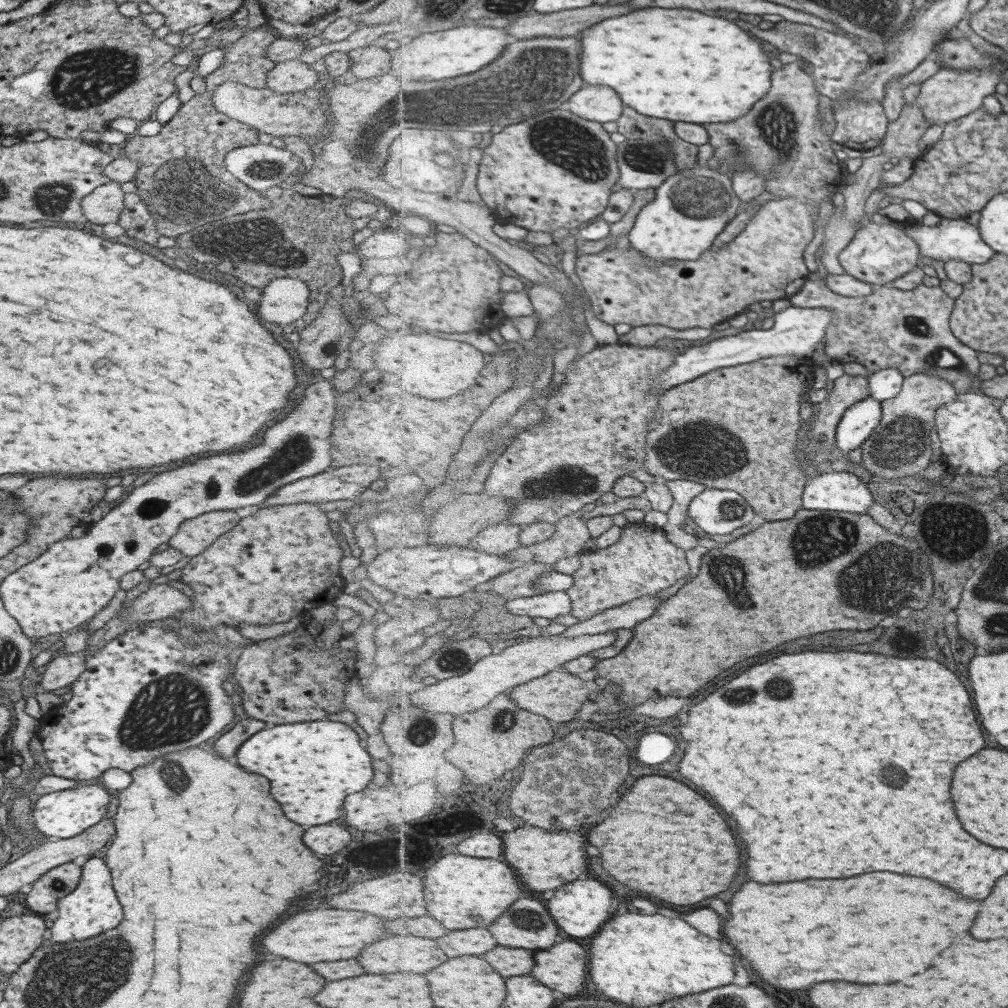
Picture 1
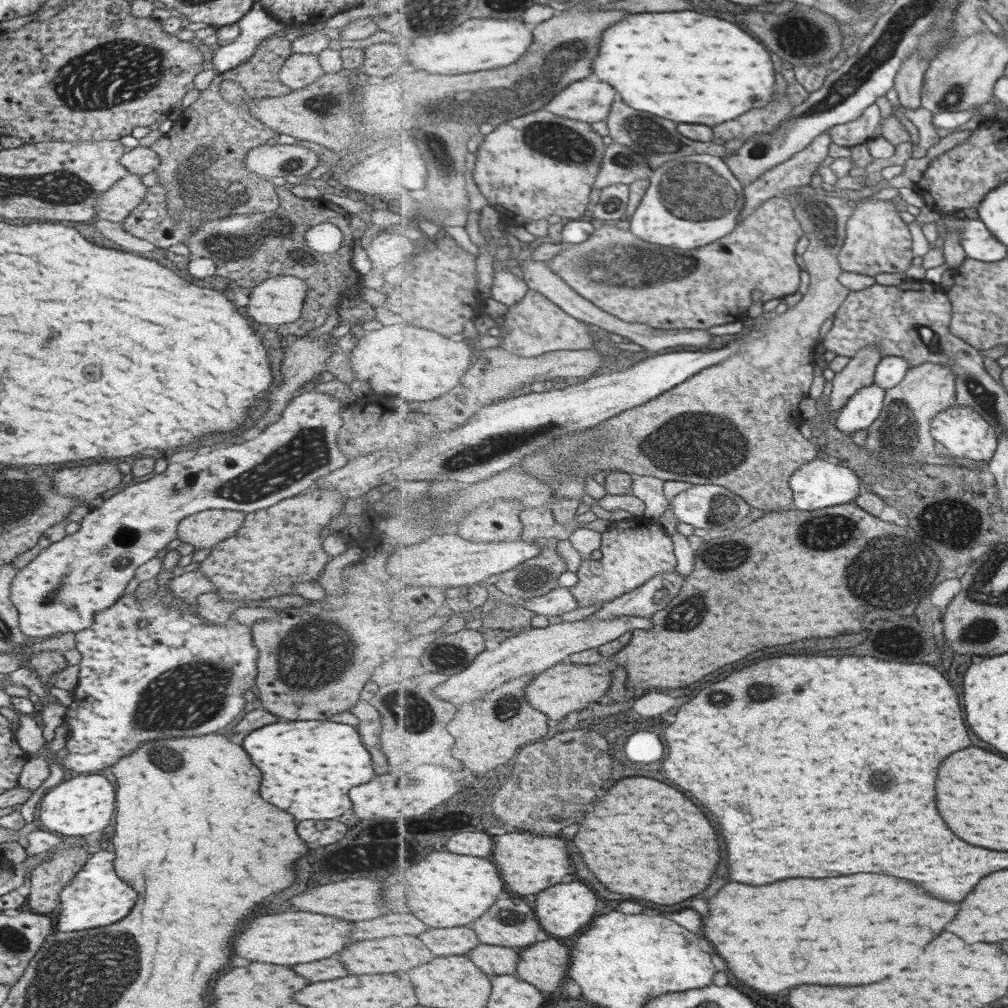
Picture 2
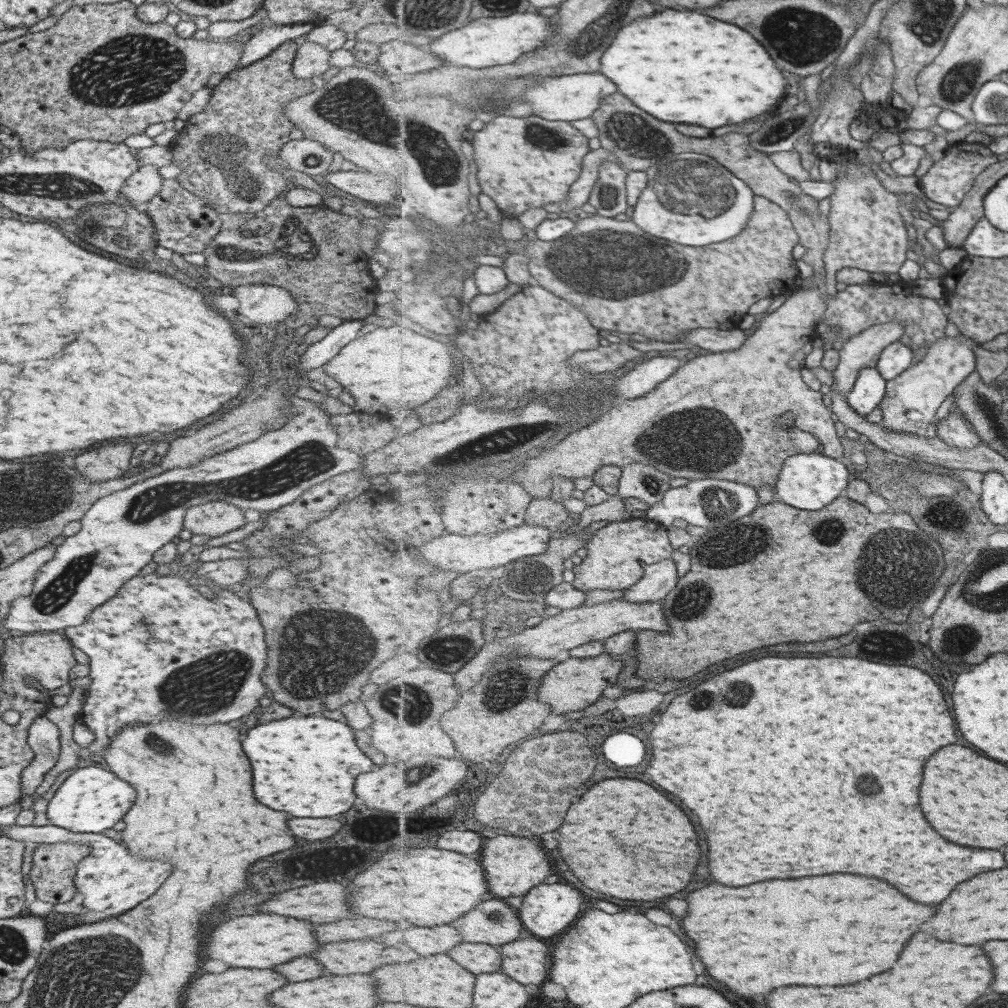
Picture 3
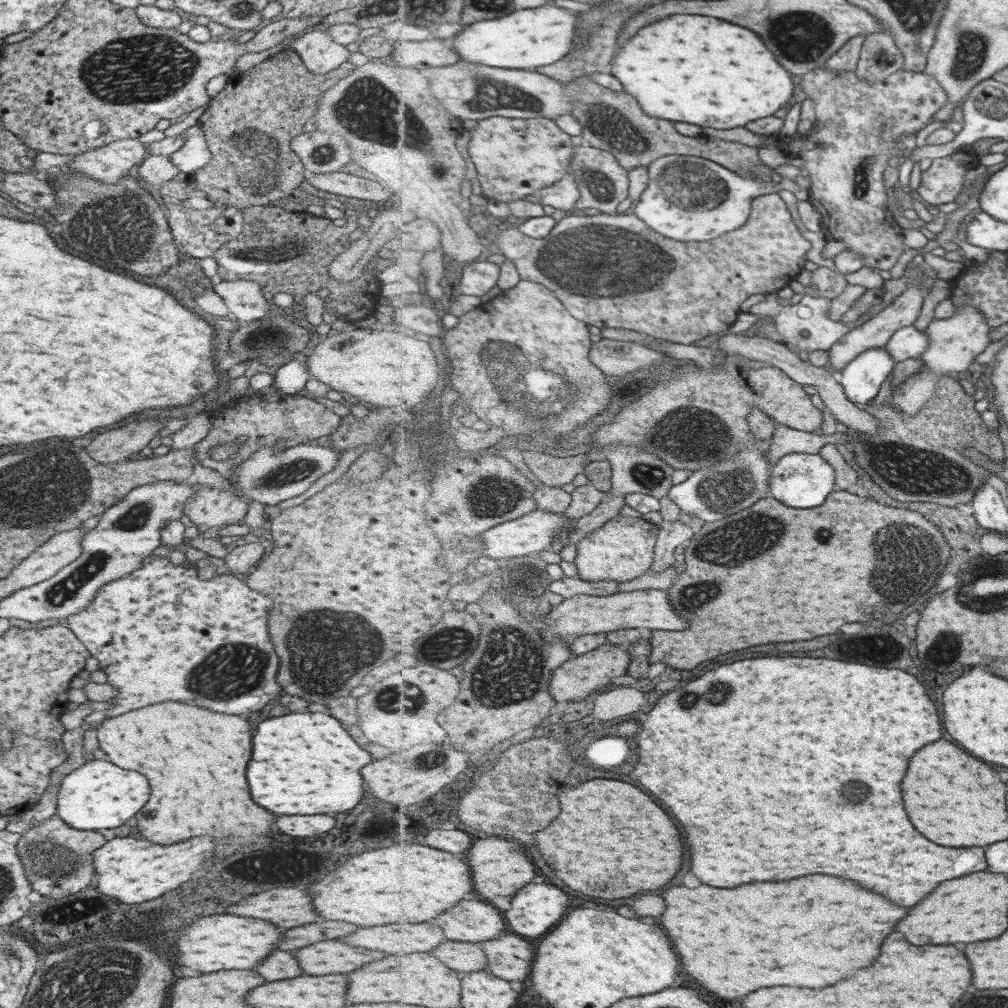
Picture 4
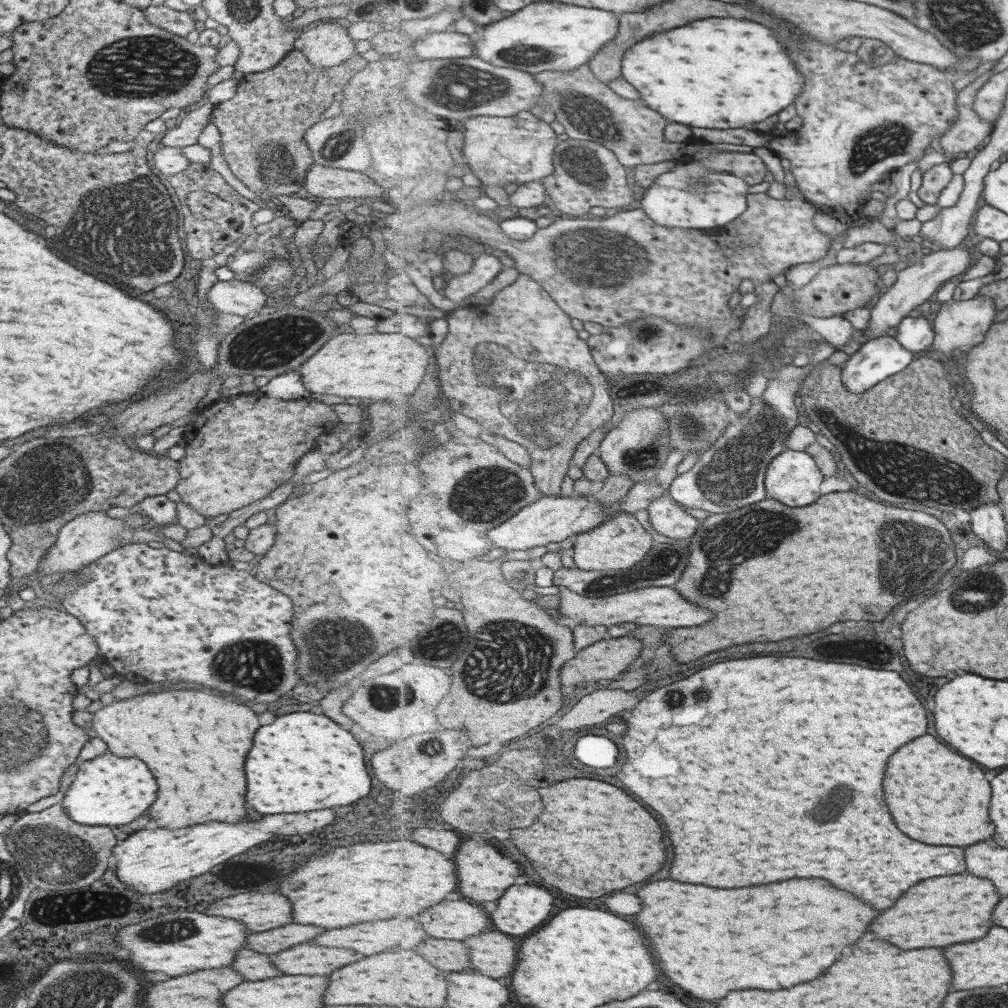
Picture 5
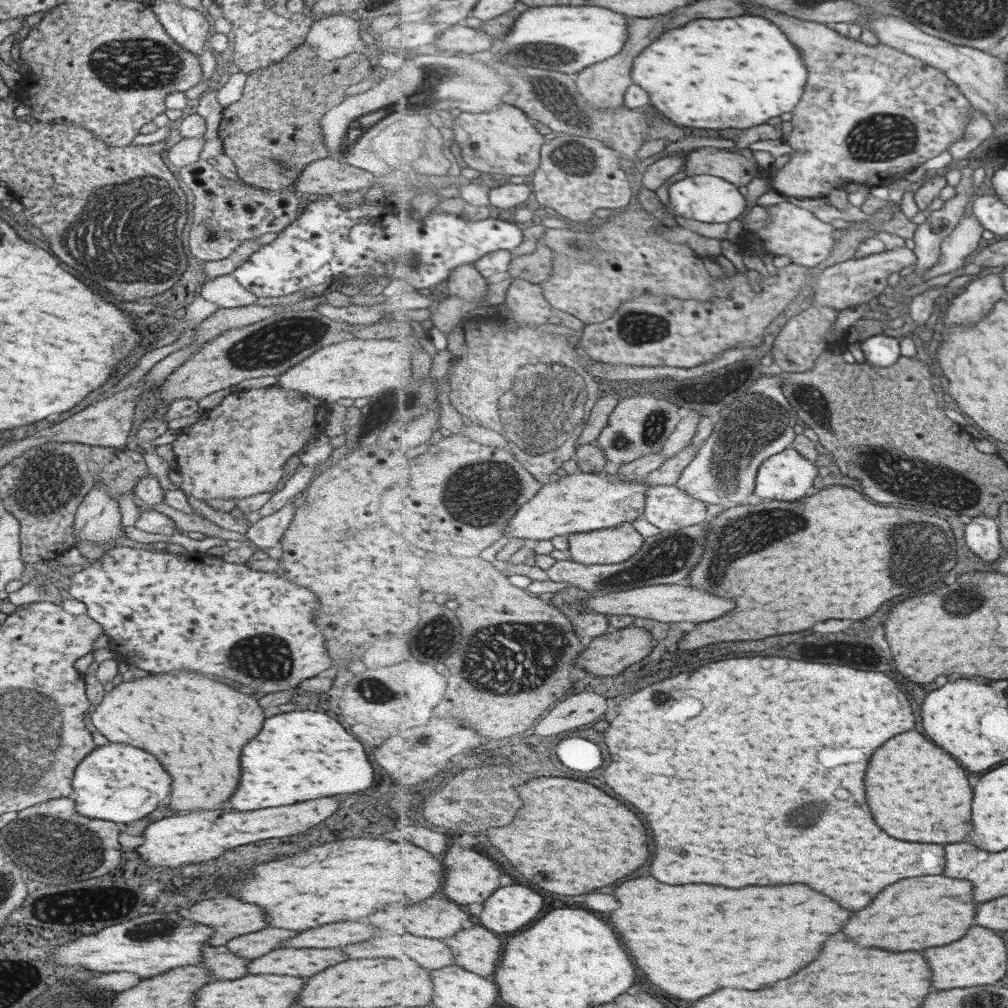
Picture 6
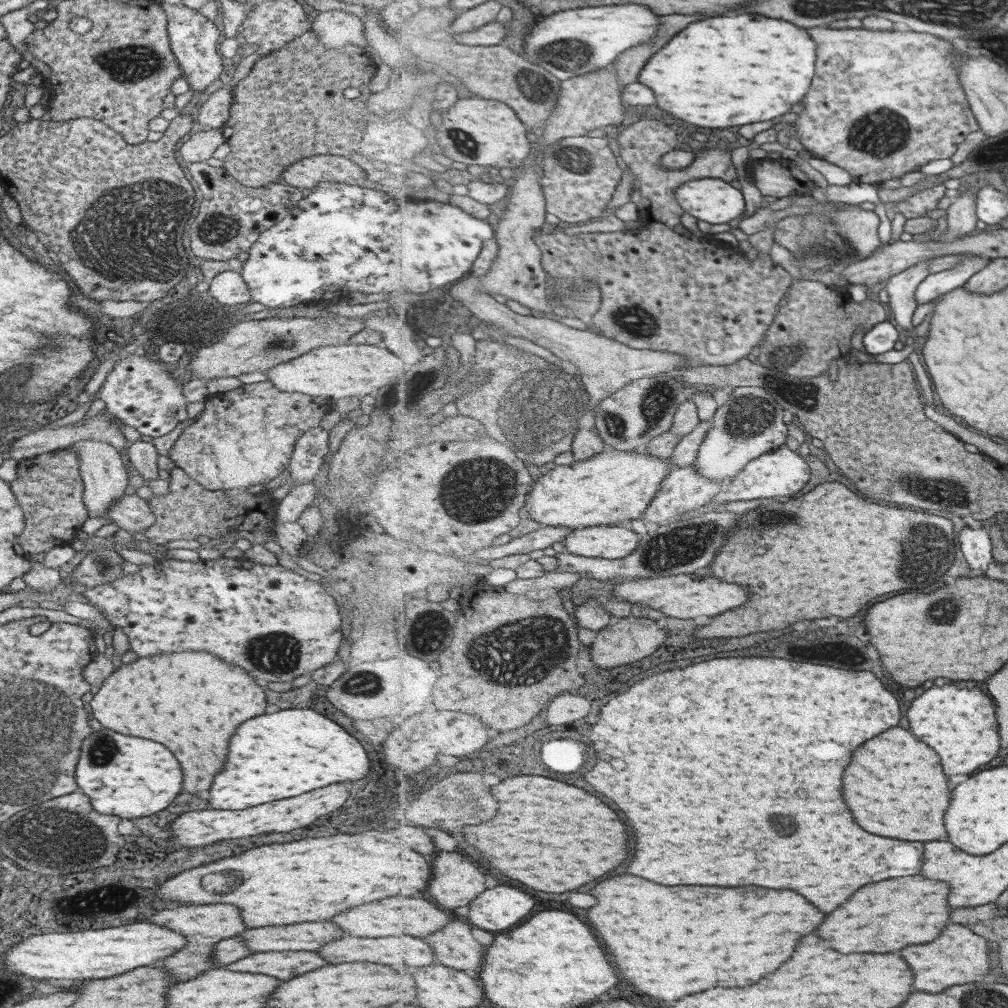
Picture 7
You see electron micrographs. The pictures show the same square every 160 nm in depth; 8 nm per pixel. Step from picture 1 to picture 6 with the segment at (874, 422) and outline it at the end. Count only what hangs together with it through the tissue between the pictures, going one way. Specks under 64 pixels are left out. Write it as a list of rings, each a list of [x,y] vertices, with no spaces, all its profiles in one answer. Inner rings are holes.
[[[874,335],[873,338],[860,343],[866,363],[877,369],[887,369],[899,363],[901,344],[893,336]]]

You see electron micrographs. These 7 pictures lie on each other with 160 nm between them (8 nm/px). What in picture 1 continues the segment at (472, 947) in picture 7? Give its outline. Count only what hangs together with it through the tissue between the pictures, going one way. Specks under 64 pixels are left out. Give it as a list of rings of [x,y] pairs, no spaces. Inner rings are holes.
[[[558,941],[555,946],[535,953],[536,965],[532,975],[543,984],[549,985],[559,996],[579,994],[589,982],[589,952],[575,941]]]

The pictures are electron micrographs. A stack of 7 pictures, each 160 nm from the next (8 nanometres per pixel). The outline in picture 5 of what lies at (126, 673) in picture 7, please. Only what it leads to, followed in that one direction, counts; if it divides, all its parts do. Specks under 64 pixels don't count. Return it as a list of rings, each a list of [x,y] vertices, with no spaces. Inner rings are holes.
[[[173,688],[173,692],[141,693],[117,698],[95,711],[91,724],[93,732],[97,734],[96,737],[105,742],[107,750],[113,756],[119,758],[134,756],[147,764],[149,772],[157,782],[157,798],[147,810],[147,816],[155,822],[155,826],[159,824],[159,828],[177,830],[193,824],[203,824],[209,820],[235,824],[247,818],[243,798],[245,792],[243,758],[251,748],[251,738],[255,730],[259,728],[255,712],[247,710],[245,706],[217,698],[217,695],[211,696],[189,688]]]

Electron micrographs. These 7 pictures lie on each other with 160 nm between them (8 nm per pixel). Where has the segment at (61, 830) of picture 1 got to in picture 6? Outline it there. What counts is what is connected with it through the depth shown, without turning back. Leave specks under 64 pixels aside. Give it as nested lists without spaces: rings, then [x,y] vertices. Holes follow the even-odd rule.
[[[109,742],[95,747],[77,763],[71,788],[75,813],[89,819],[129,824],[153,812],[157,804],[169,796],[171,778],[151,754],[127,744]]]

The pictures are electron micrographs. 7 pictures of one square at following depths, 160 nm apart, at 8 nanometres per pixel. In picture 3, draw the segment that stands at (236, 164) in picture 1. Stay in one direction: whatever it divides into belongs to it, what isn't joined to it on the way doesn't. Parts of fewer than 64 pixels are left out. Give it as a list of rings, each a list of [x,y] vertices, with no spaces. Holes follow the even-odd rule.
[[[311,139],[289,140],[281,145],[278,157],[293,171],[322,175],[335,166],[333,152]]]

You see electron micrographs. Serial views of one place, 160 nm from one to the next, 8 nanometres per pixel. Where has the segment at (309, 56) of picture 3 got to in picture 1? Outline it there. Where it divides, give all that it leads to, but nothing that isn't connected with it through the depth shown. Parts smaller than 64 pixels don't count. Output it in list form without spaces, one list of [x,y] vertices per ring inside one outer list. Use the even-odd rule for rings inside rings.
[[[299,59],[284,60],[275,63],[271,70],[266,72],[265,88],[273,92],[295,93],[311,89],[317,80],[317,72],[309,64]]]

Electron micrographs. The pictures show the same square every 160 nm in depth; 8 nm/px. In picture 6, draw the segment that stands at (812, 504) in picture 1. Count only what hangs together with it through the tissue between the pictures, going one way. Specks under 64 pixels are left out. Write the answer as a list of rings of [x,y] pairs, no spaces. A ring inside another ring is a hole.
[[[793,448],[771,456],[760,466],[755,500],[795,502],[815,486],[819,470],[812,460]]]

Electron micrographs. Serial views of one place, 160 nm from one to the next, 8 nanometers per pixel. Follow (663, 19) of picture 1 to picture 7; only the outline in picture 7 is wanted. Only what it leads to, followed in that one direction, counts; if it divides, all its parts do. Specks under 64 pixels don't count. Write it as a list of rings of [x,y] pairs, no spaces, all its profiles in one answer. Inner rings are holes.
[[[719,16],[695,22],[679,32],[647,62],[638,81],[655,90],[659,106],[677,118],[703,128],[729,128],[767,122],[787,114],[809,92],[815,76],[815,64],[817,44],[811,40],[807,30],[785,20],[765,16]]]

